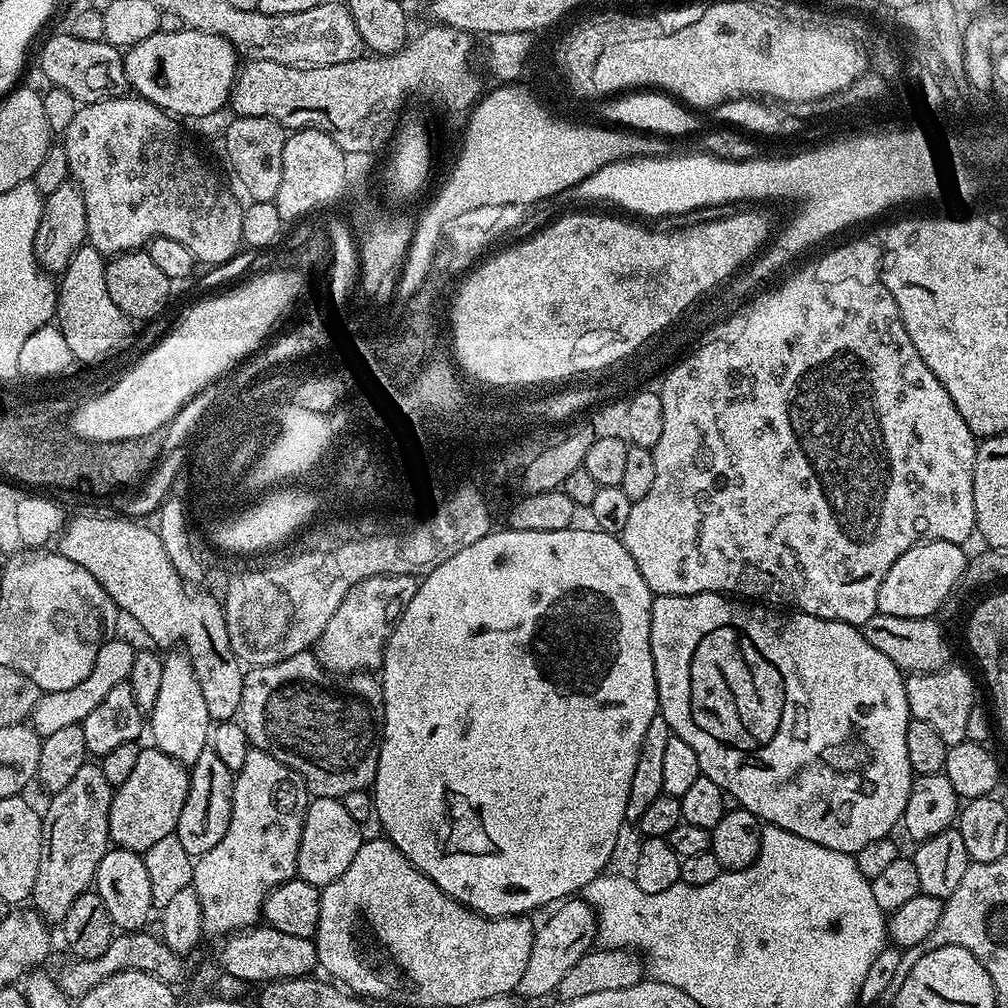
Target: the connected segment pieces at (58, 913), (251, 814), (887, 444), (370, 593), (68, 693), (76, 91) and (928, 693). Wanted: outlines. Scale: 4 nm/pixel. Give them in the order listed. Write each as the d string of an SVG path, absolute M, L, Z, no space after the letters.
M86 762L73 780L51 797L49 808L43 812L44 849L30 904L49 925L64 921L66 910L74 906L74 898L93 887L98 862L110 847L108 819L113 791L114 785L106 782L99 763Z
M249 747L246 766L234 776L230 826L226 834L222 834L222 842L218 842L214 850L206 850L206 854L199 856L192 869L190 886L198 894L198 902L202 902L205 933L231 934L253 927L261 919L264 899L279 884L296 876L298 842L302 838L302 822L309 799L309 790L297 772L261 748Z
M859 238L852 247L833 253L791 284L784 285L780 292L754 304L744 317L732 320L720 340L712 341L688 363L683 362L683 367L668 370L668 385L660 384L658 388L662 398L662 438L658 438L658 446L652 449L654 483L646 498L633 503L622 533L634 566L638 566L642 578L646 578L646 586L656 596L718 592L768 606L793 604L795 611L823 620L862 626L877 613L878 586L882 586L886 570L906 550L925 540L963 545L964 540L974 536L974 458L978 440L970 426L966 426L966 418L958 414L958 406L954 406L950 394L946 394L946 386L934 378L930 366L922 362L922 354L914 350L898 306L880 280L881 255L879 243L871 244L866 238Z
M371 576L356 584L342 598L342 606L334 612L334 618L326 622L320 639L314 645L316 657L327 672L372 672L384 662L384 647L390 634L396 629L400 615L406 610L410 598L414 598L418 580L415 576Z
M109 638L101 646L97 658L94 659L93 669L90 670L90 674L84 681L71 687L70 690L45 692L41 695L30 717L31 728L37 735L43 738L62 730L62 726L83 724L86 714L90 714L90 710L94 710L94 706L98 706L98 702L102 702L102 698L106 698L106 694L110 694L110 690L114 690L114 686L127 681L136 652L126 641L116 639Z
M71 34L50 37L40 48L40 72L51 87L66 90L66 94L73 96L77 105L123 96L130 88L121 49L103 39L83 41Z
M949 666L937 672L918 672L909 675L904 685L911 718L926 722L949 746L968 739L966 722L970 722L970 710L977 707L978 700L976 684L966 669Z

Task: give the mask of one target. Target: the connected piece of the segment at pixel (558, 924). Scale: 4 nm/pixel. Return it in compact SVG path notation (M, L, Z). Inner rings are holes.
M569 898L556 910L557 912L541 928L539 925L535 929L536 937L530 950L530 962L526 962L526 974L522 974L515 990L517 997L525 996L528 1000L536 1000L539 996L551 997L559 989L562 978L566 978L567 972L573 968L574 962L578 962L578 958L582 958L587 952L593 951L597 943L598 917L587 900Z

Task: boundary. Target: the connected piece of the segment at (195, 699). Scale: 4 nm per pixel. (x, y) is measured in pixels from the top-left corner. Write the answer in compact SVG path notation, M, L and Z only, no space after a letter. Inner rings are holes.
M172 650L163 657L162 683L158 702L150 714L151 743L162 754L170 754L180 764L190 766L198 762L198 754L210 744L210 721L206 710L206 698L202 698L202 686L194 674L192 659L187 651ZM169 655L169 656L168 656Z

